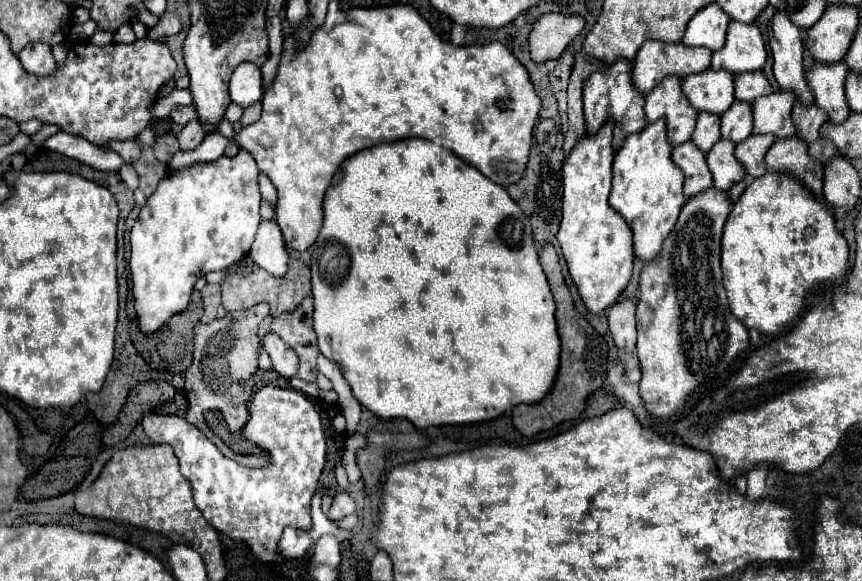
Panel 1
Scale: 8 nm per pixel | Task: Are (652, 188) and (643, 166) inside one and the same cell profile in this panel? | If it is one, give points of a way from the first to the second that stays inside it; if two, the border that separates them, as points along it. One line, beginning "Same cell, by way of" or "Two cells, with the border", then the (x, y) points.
Same cell, by way of (648, 177)

